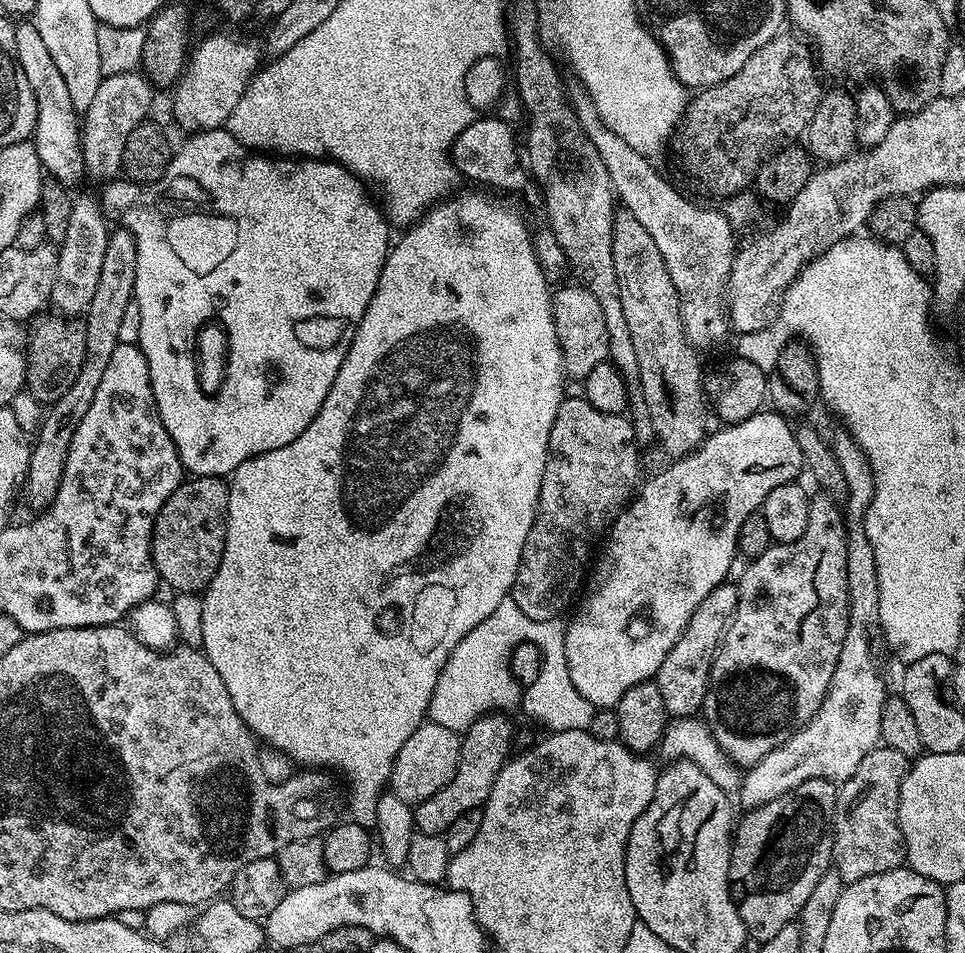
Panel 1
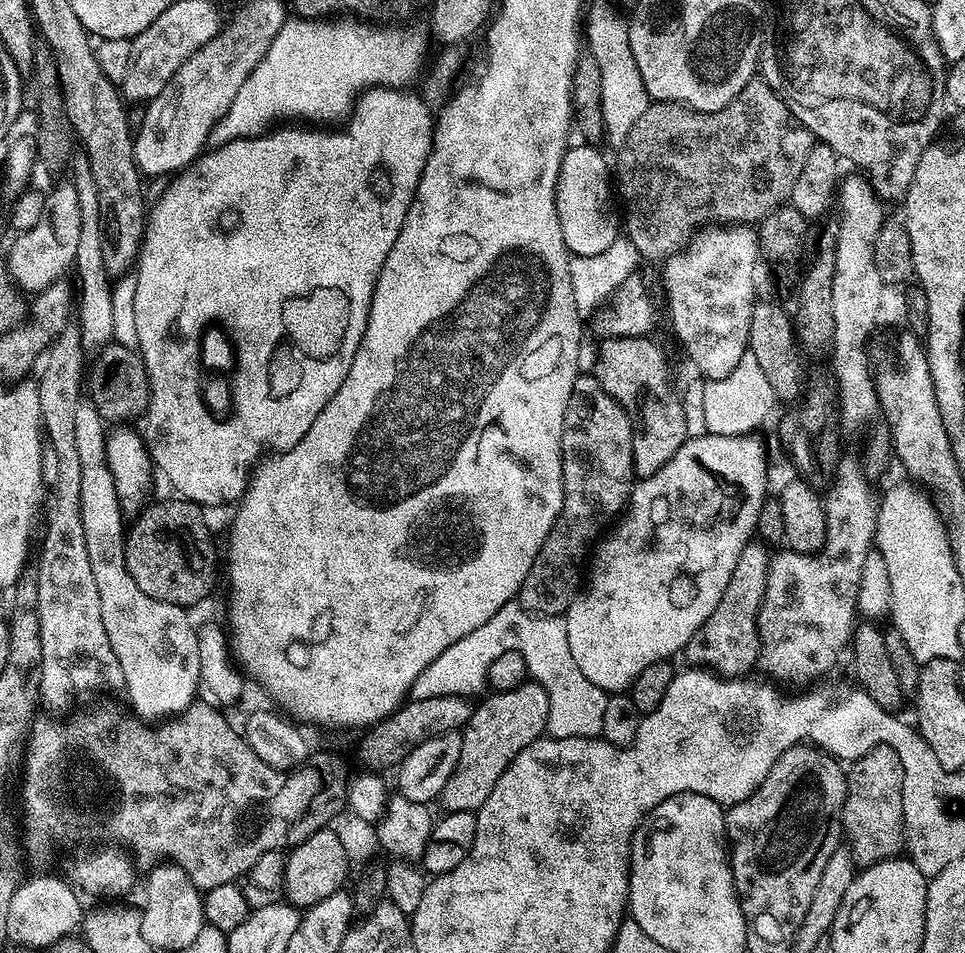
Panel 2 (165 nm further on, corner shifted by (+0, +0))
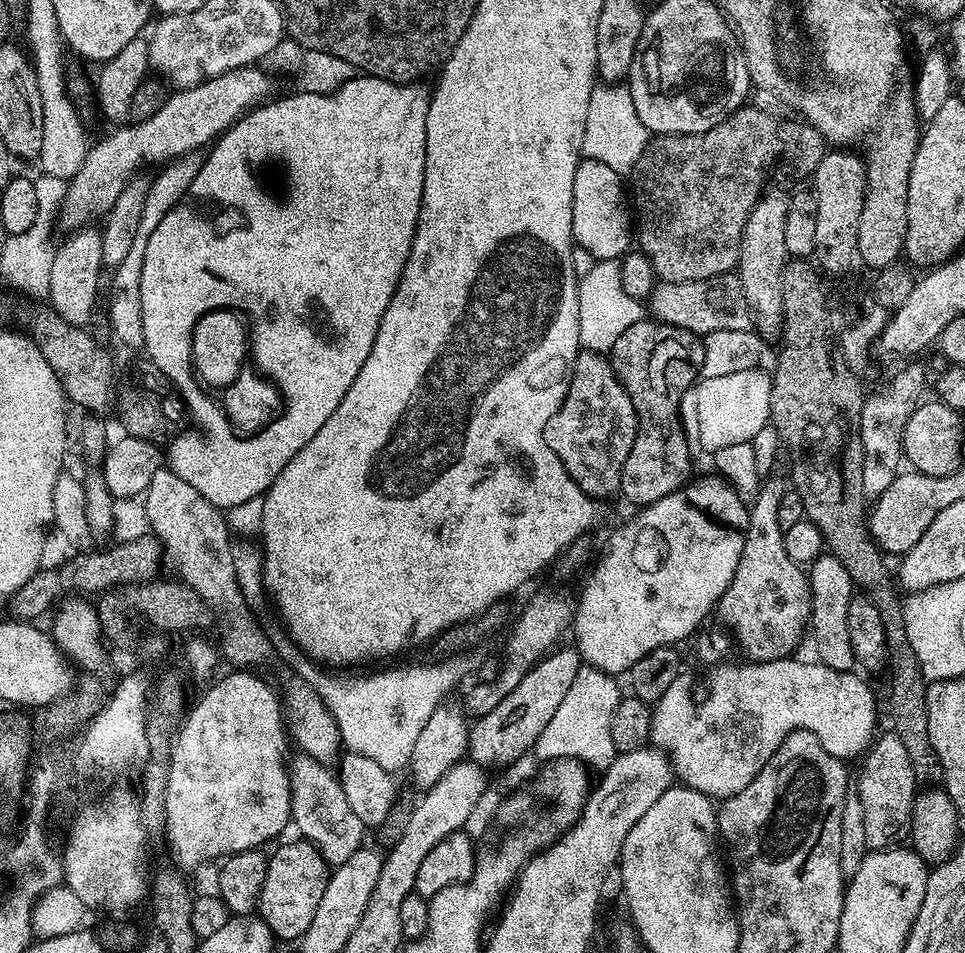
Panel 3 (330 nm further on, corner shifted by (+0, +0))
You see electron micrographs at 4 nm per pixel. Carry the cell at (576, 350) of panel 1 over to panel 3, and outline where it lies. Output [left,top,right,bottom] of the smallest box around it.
[648,273,754,336]

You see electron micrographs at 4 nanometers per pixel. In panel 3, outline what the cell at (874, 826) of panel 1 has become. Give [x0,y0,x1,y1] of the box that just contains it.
[858,730,918,850]

